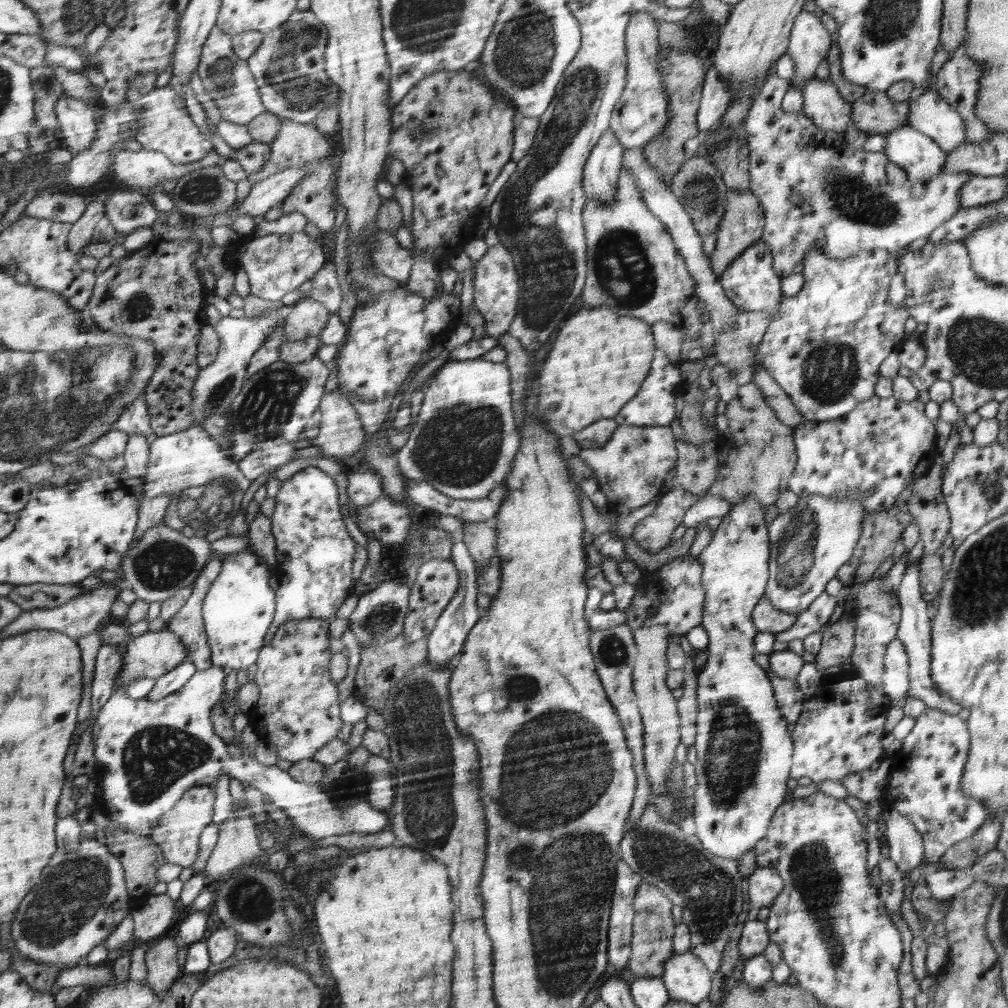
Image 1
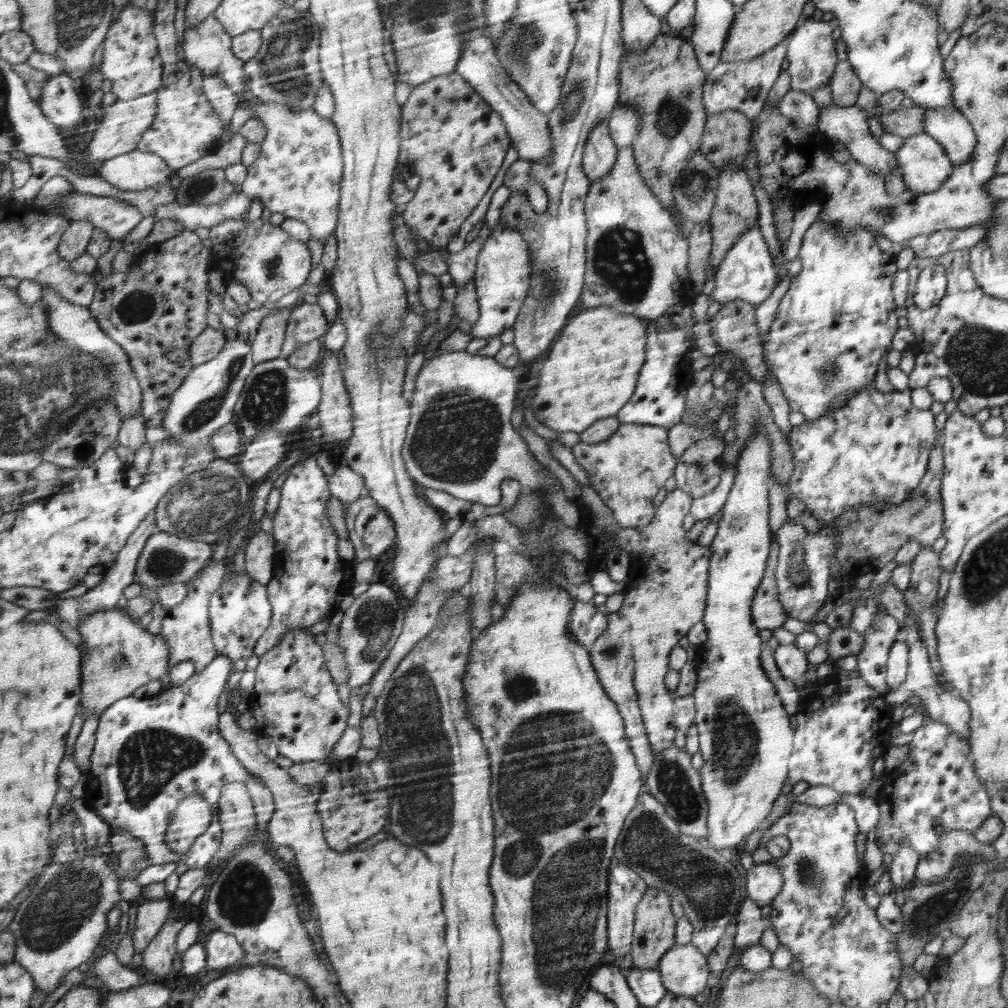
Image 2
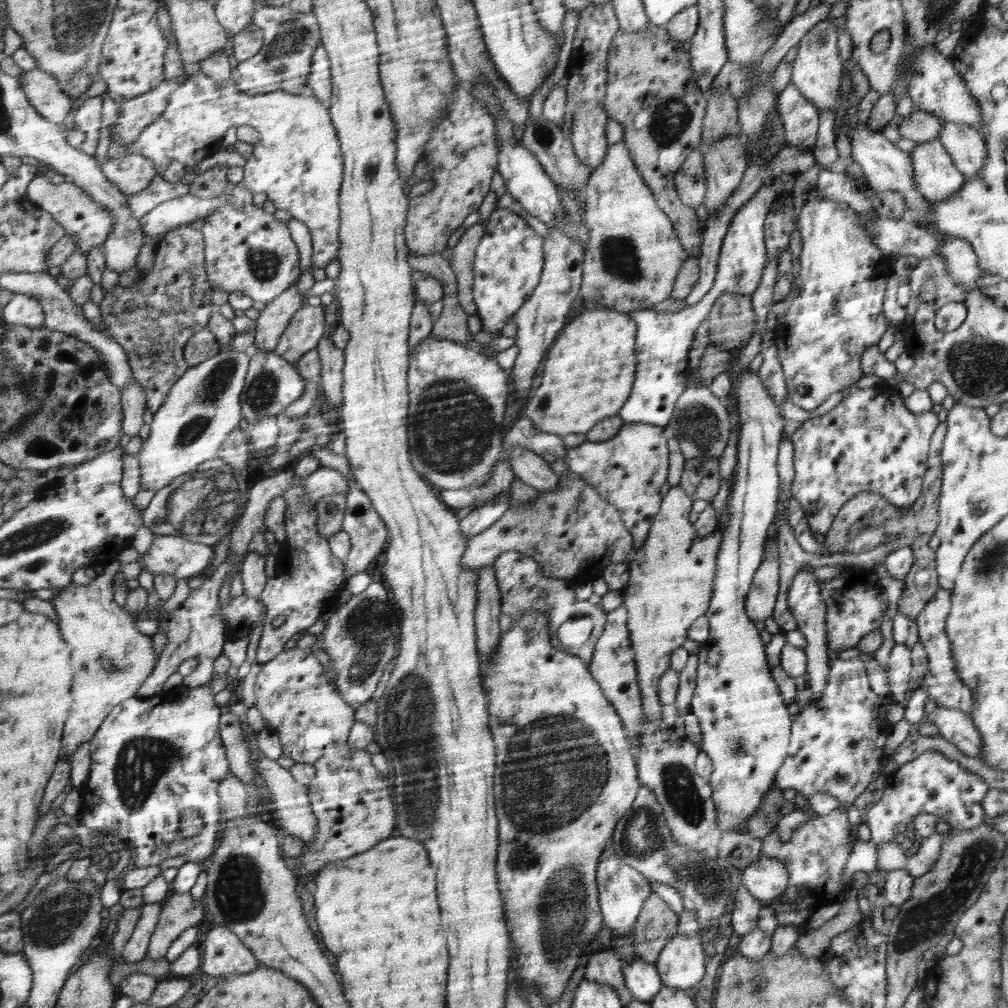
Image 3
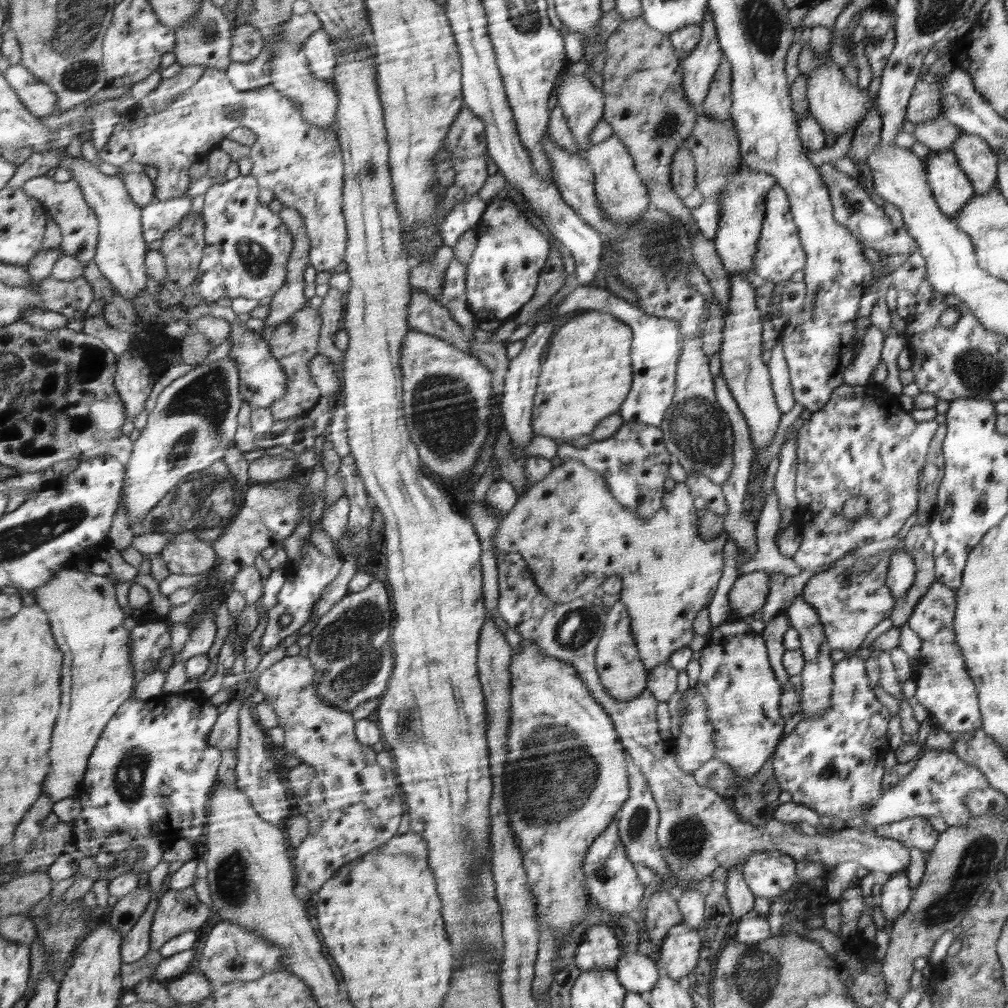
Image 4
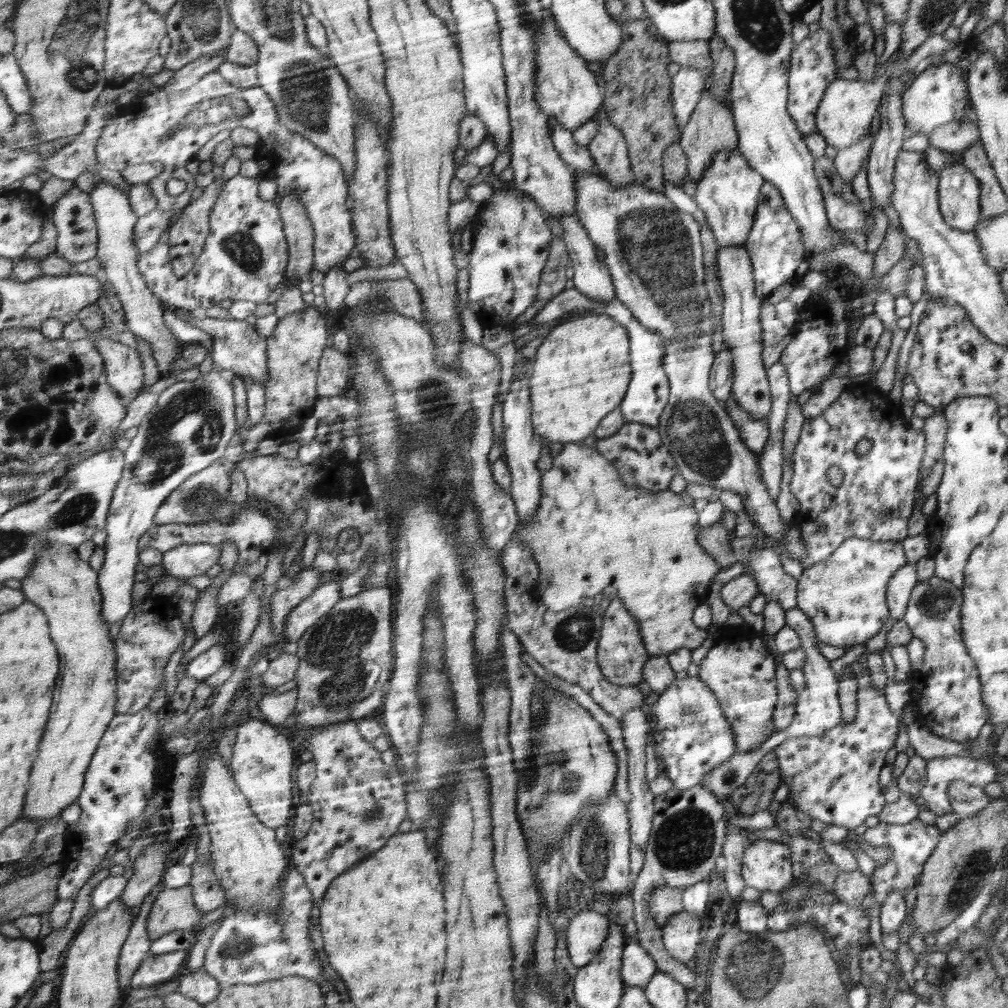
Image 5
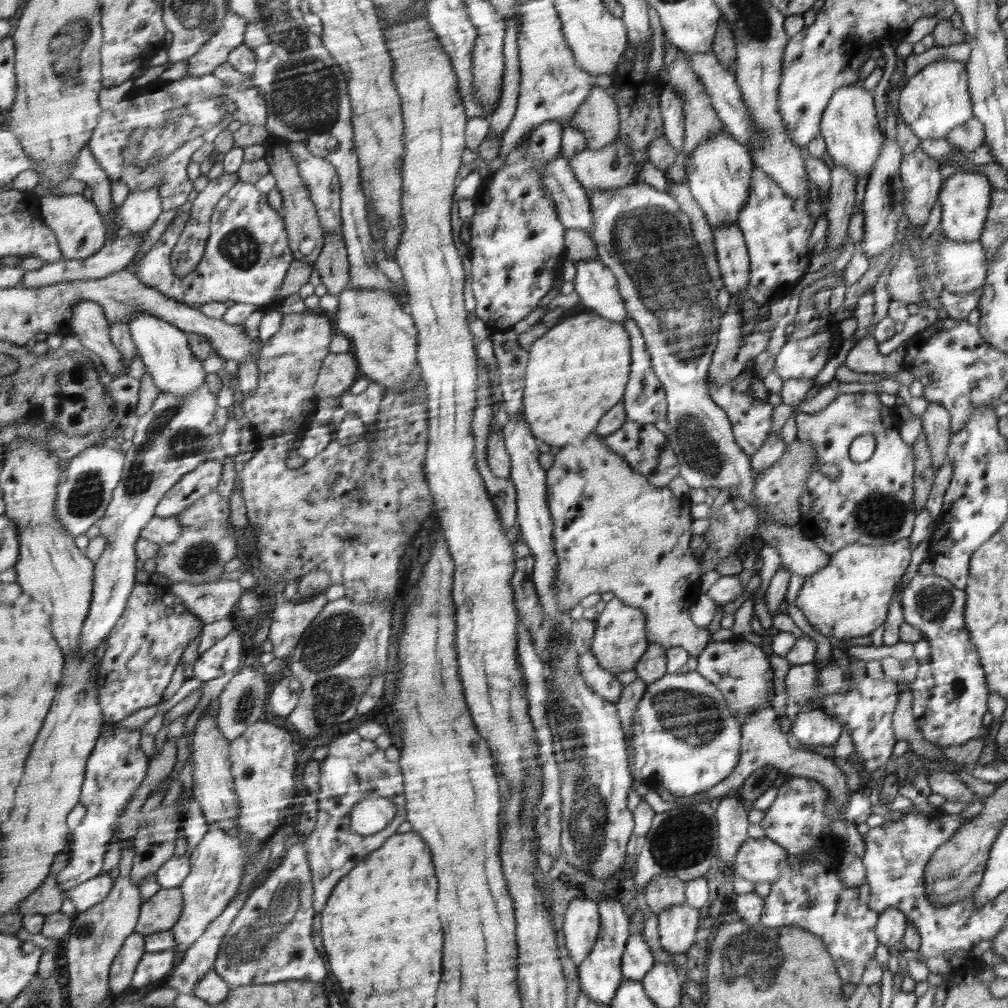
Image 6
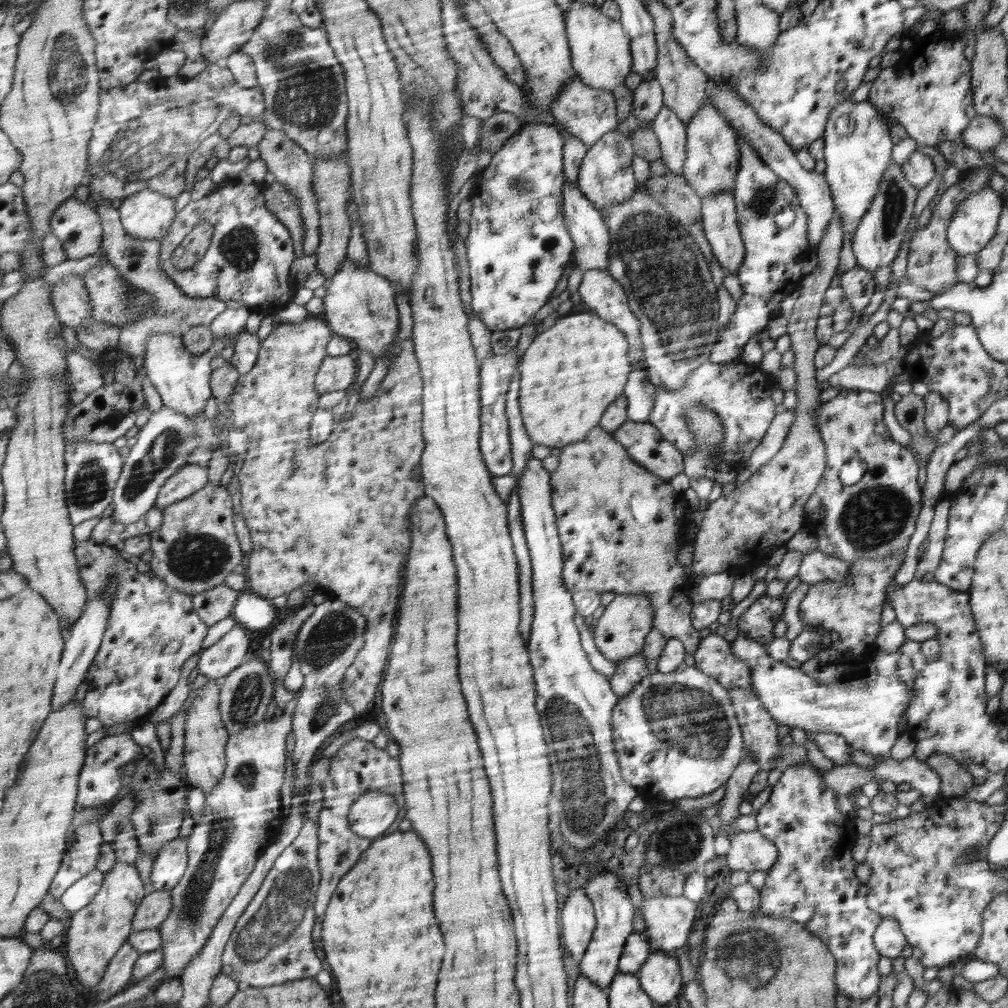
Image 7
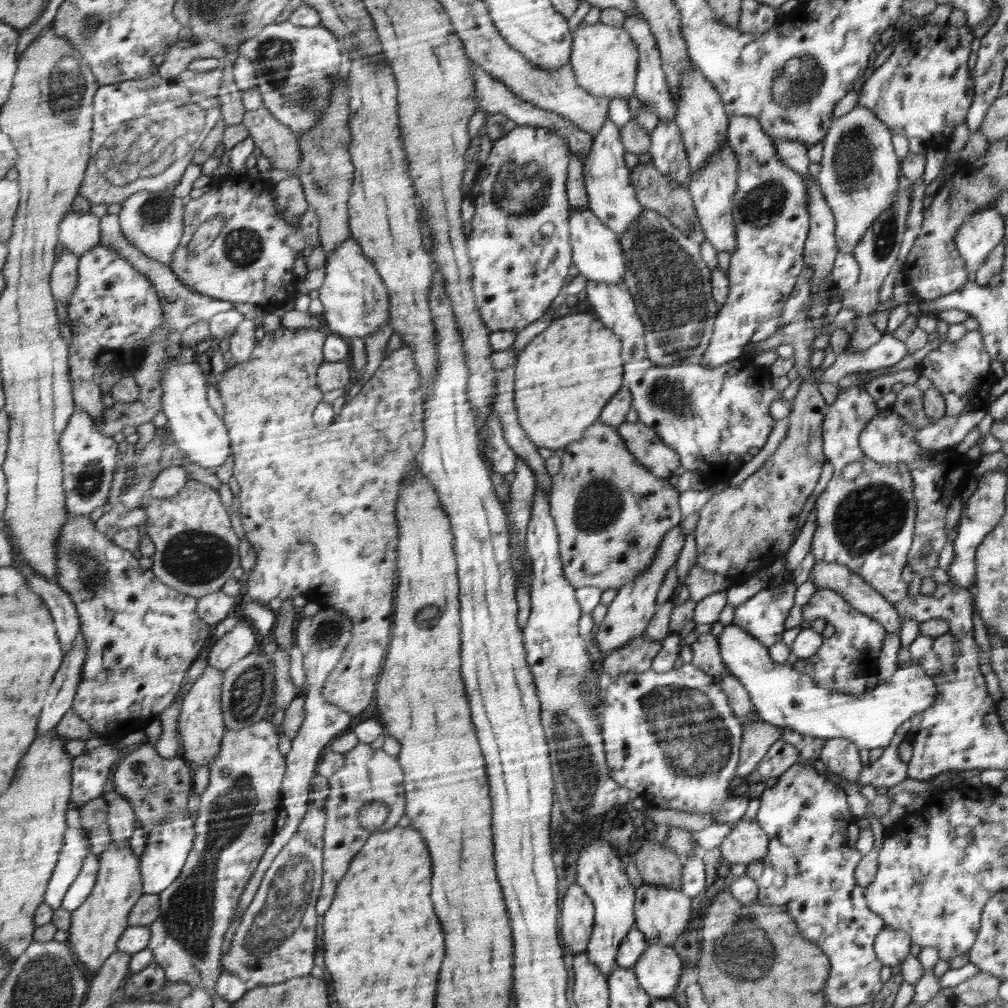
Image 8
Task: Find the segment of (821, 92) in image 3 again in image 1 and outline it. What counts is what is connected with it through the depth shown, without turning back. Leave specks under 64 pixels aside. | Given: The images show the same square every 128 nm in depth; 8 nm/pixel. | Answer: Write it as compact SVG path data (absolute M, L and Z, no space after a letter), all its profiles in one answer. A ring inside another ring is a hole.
M802 11L793 24L789 36L788 54L797 65L797 83L802 87L816 74L820 61L827 57L834 36L821 24L821 18L812 12Z

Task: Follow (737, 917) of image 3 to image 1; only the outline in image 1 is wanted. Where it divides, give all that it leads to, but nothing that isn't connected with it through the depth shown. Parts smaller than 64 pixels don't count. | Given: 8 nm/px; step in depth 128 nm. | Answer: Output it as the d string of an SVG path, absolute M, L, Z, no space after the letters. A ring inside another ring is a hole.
M752 911L745 919L742 937L738 942L740 955L747 960L753 956L762 955L769 944L769 933L765 922L757 918L756 911Z

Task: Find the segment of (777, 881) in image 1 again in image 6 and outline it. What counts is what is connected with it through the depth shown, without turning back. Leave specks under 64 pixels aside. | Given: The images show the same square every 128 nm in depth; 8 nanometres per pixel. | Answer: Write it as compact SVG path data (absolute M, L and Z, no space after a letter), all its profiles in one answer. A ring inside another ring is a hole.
M748 838L734 858L733 874L752 882L774 883L790 866L788 849L769 838Z

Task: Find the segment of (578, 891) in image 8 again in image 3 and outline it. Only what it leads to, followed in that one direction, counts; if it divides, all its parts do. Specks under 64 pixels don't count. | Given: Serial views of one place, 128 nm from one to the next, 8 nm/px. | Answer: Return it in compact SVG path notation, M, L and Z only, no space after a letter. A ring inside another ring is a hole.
M601 948L591 956L590 964L586 965L585 980L613 985L626 1007L633 1003L633 994L624 984L624 969L621 966L620 957L610 949Z

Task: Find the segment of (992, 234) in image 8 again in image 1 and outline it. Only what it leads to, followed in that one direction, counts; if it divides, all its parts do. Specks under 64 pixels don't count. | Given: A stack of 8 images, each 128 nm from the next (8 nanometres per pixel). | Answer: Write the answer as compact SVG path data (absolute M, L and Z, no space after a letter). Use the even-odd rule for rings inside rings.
M908 126L884 134L884 154L889 162L900 165L907 172L909 182L918 179L932 179L945 168L948 154L942 150L933 137Z

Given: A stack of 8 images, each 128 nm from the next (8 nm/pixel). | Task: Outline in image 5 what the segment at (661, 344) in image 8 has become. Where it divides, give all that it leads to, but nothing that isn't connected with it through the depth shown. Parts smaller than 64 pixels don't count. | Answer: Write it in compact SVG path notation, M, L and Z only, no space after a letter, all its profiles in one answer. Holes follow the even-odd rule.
M578 171L574 172L577 178L577 217L581 220L586 231L589 232L590 239L593 243L597 245L600 251L604 251L606 255L605 264L609 267L609 271L612 273L613 284L616 288L617 299L626 305L636 320L640 324L644 325L647 329L654 329L656 333L662 335L662 347L664 347L664 366L662 369L666 371L668 375L668 382L671 389L669 390L669 402L664 407L664 412L660 415L660 420L658 426L656 426L661 433L662 438L664 438L664 444L668 446L670 454L673 456L673 460L676 462L678 468L681 470L684 480L688 483L705 485L708 487L713 487L714 489L722 489L722 491L734 491L738 493L742 500L745 500L744 510L750 519L754 520L754 524L758 525L756 527L756 532L768 535L768 537L773 538L776 543L778 543L778 549L782 550L784 553L787 550L788 556L796 559L802 560L806 558L806 544L802 541L801 532L798 525L794 523L794 526L789 529L786 526L788 522L784 522L779 516L778 507L776 503L769 496L769 490L764 484L764 479L761 476L760 469L758 468L758 457L752 452L750 448L742 440L740 435L740 430L736 428L733 424L733 419L729 416L726 408L718 400L718 397L713 395L710 391L710 375L713 372L713 364L718 358L718 348L714 348L714 331L712 330L712 304L708 298L706 290L706 266L704 266L704 246L701 245L700 240L700 226L706 224L706 215L704 211L698 207L696 202L691 196L684 194L682 188L677 188L674 184L665 181L665 192L654 192L652 189L644 188L644 186L634 186L630 188L618 188L616 184L610 184L608 180L605 180L602 176L597 173L592 173L592 171Z

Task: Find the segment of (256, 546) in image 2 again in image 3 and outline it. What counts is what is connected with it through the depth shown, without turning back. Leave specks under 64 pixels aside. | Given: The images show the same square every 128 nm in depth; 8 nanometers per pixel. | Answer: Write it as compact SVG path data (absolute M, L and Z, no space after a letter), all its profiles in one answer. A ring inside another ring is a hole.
M249 551L246 560L242 561L240 568L244 594L251 598L261 599L262 592L269 580L264 571L265 565L270 563L270 558Z

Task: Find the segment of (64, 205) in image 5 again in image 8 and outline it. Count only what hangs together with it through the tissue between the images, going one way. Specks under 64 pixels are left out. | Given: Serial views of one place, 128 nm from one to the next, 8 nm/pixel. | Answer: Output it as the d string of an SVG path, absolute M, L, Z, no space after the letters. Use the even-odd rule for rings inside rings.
M70 211L62 221L61 243L78 257L84 257L92 248L102 245L102 220L103 217L91 212L78 214Z

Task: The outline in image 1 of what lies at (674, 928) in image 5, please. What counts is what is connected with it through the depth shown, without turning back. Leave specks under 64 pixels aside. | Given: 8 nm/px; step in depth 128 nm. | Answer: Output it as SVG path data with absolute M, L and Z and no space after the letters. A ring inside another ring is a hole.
M689 951L672 956L665 964L661 980L668 991L669 1001L697 1006L710 994L710 972L704 962Z

